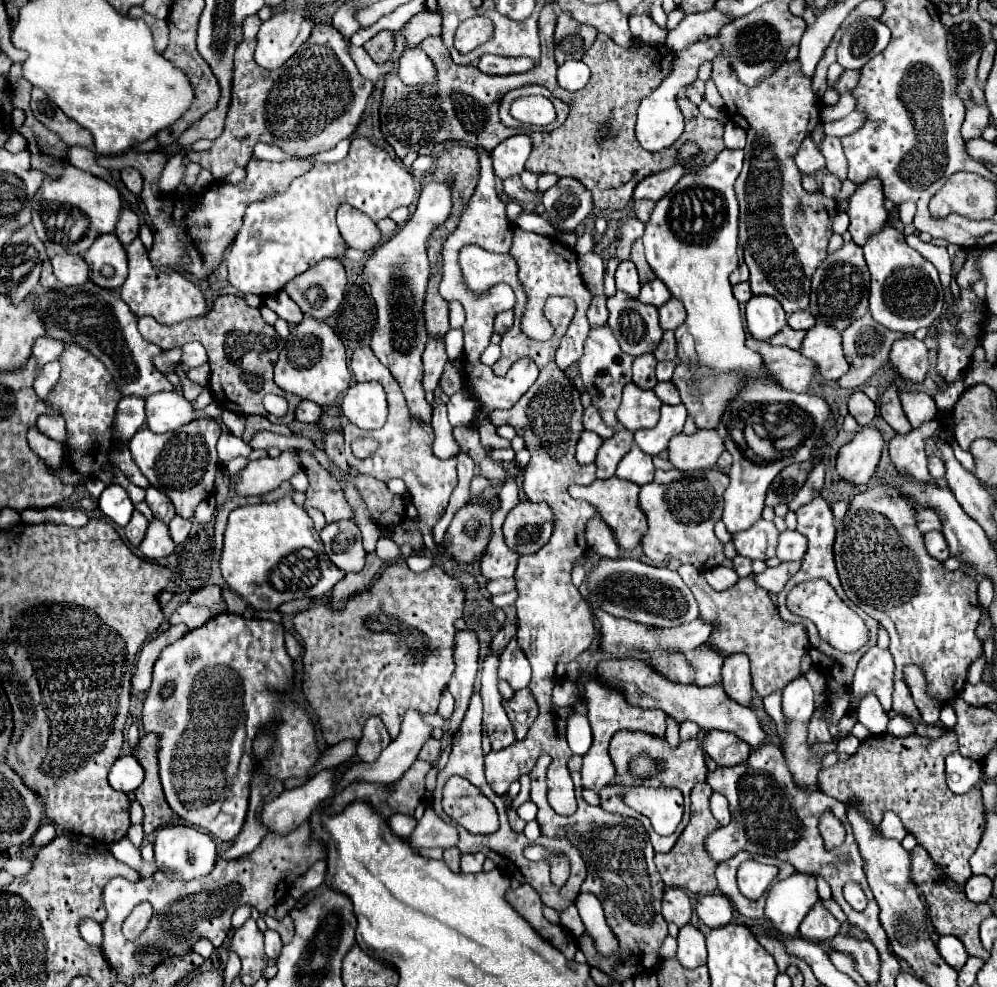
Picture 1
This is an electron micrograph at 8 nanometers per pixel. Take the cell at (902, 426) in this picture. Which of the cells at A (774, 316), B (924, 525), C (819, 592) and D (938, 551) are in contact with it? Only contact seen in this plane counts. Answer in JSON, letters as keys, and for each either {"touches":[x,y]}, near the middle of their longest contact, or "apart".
{"A":"apart","B":"apart","C":"apart","D":"apart"}

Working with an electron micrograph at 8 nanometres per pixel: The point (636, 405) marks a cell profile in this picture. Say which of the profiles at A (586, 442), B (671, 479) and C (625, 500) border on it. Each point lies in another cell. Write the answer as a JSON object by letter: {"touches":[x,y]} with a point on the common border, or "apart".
{"A":"apart","B":"apart","C":"apart"}

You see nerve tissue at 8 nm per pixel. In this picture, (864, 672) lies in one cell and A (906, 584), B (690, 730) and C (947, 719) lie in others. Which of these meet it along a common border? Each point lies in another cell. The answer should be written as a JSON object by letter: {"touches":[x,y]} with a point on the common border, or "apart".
{"A":{"touches":[894,678]},"B":"apart","C":"apart"}

